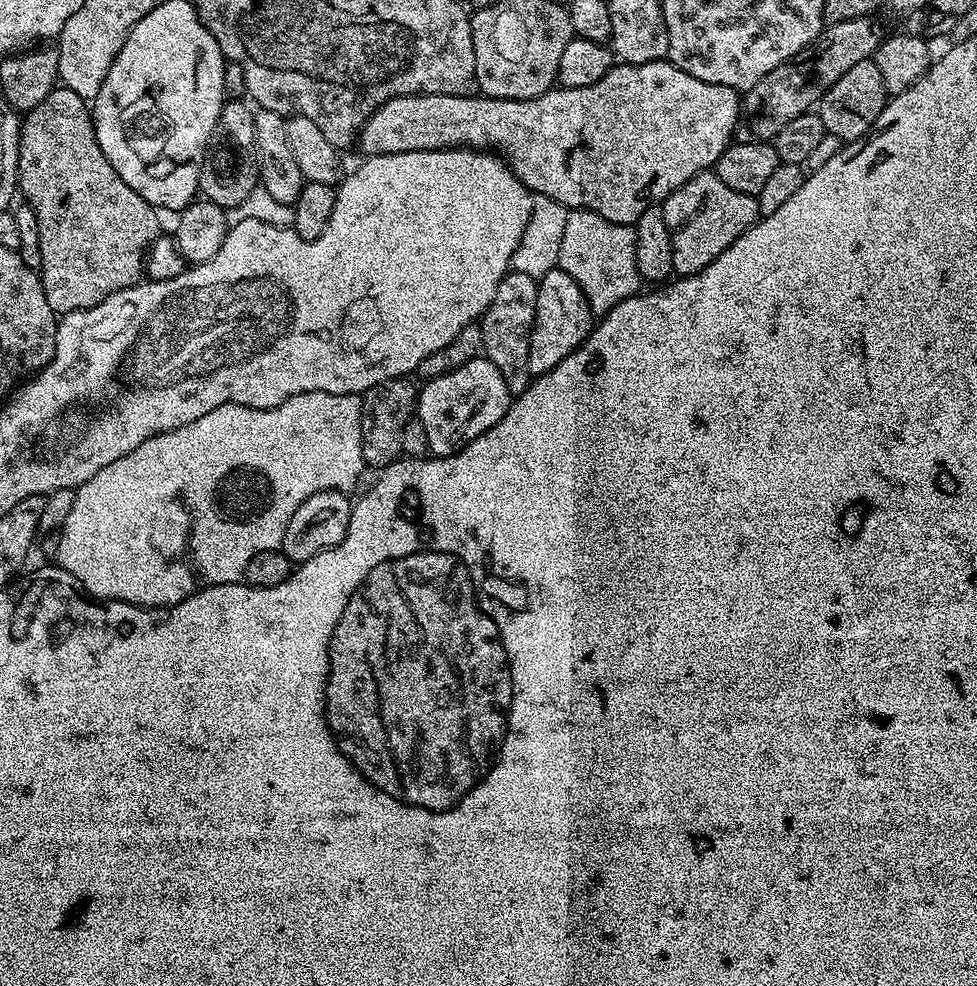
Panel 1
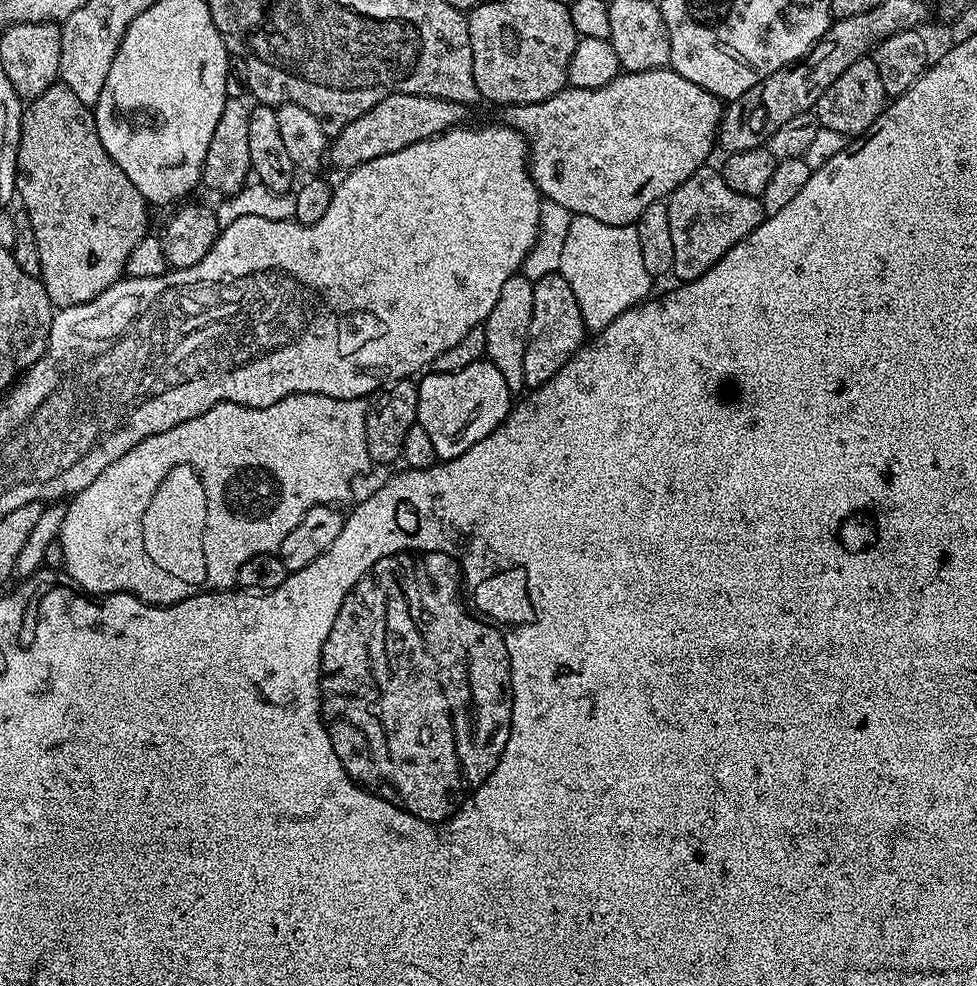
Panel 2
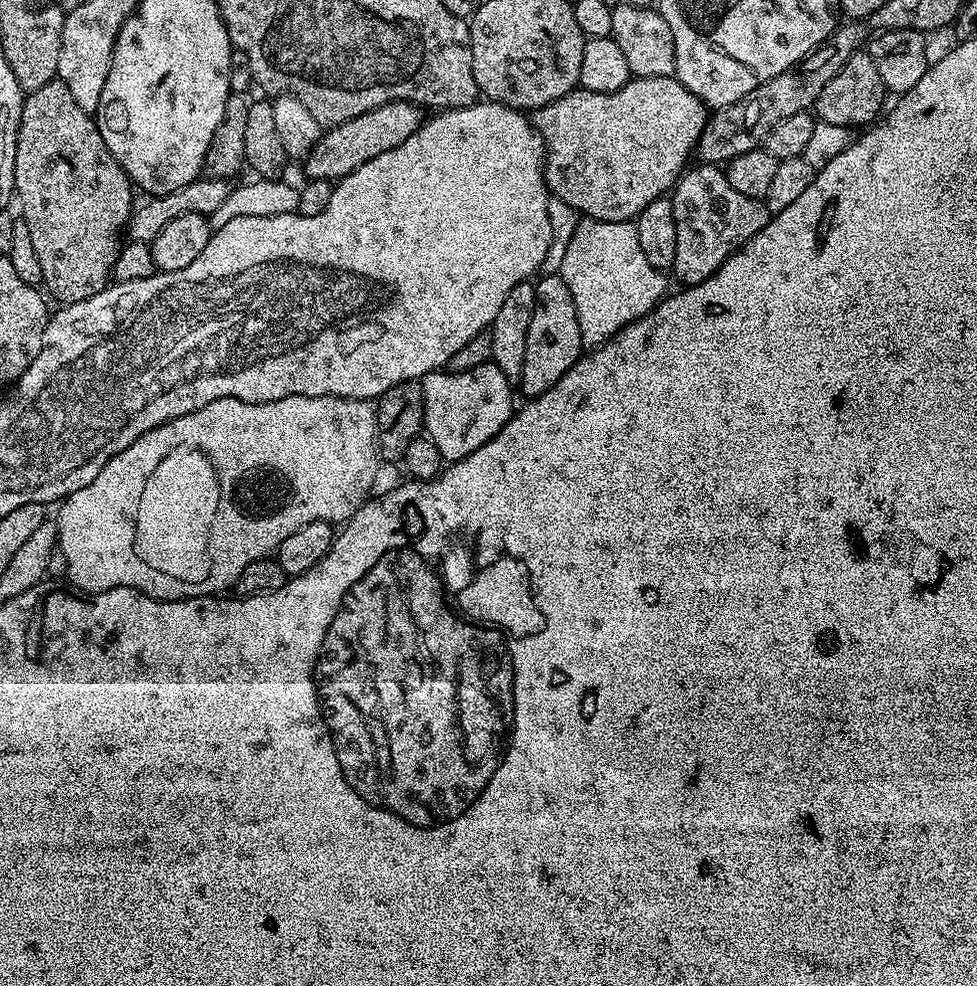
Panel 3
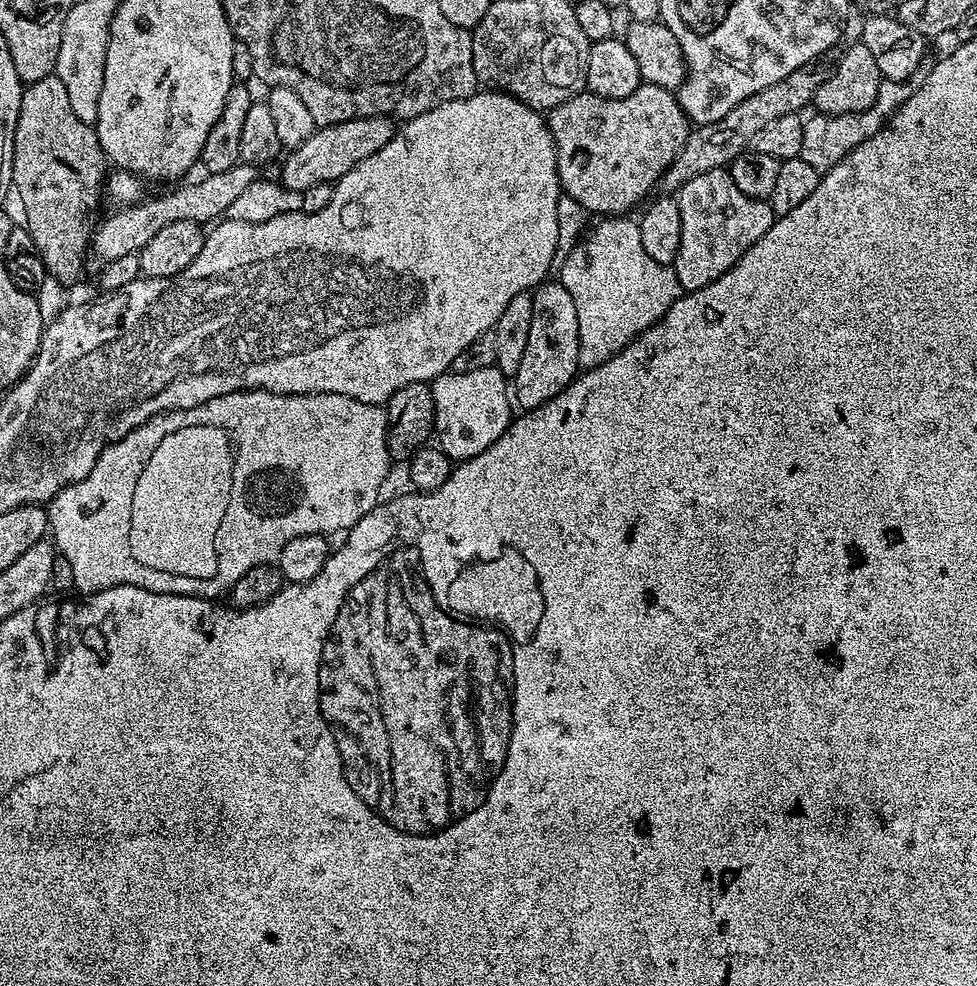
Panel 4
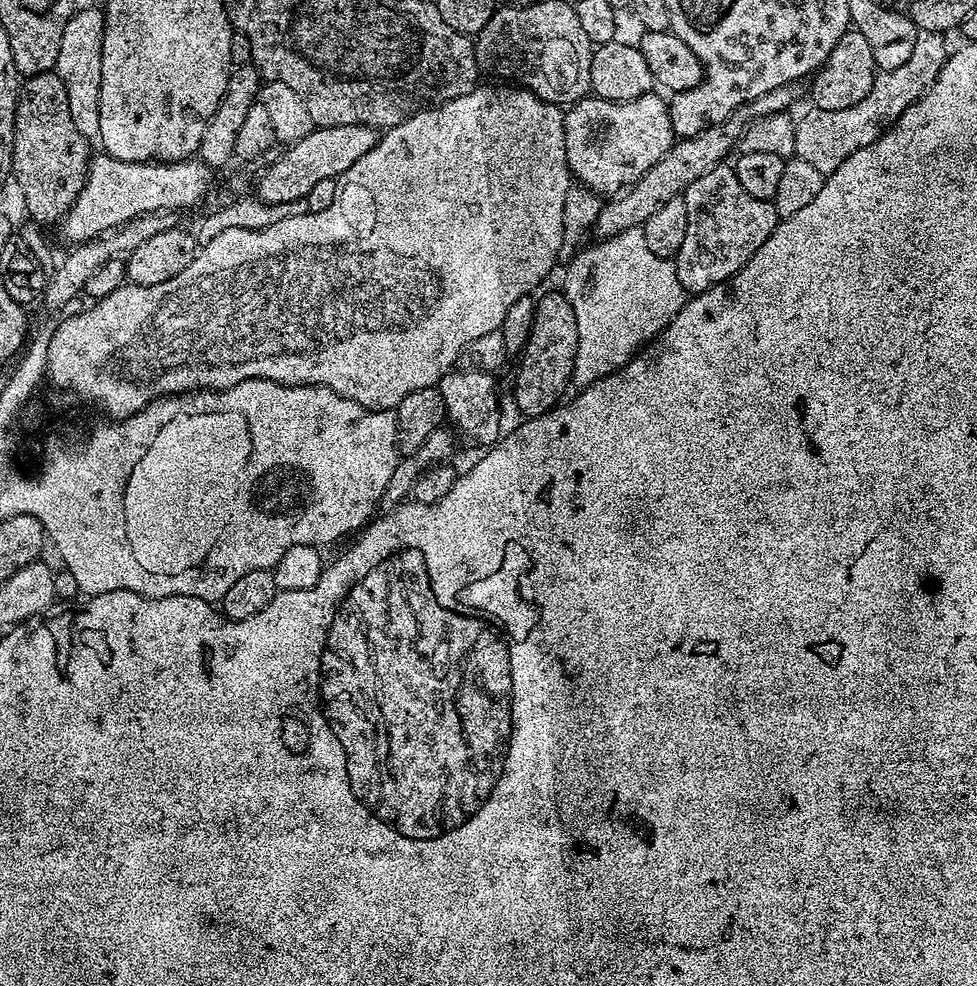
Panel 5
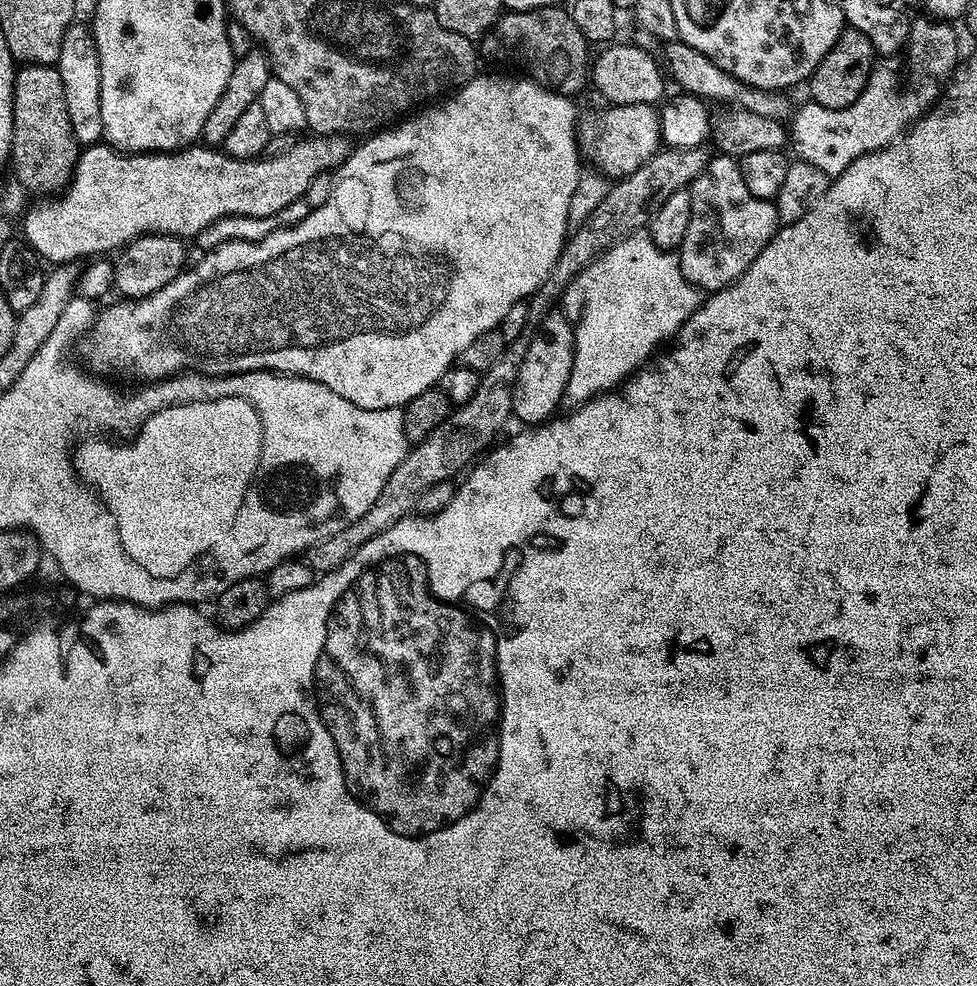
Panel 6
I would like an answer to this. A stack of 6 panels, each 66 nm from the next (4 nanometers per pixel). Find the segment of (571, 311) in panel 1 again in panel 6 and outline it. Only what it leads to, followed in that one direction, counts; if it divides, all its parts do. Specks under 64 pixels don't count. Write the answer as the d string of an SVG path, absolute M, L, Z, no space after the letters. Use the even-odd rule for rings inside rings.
M553 310L549 312L548 315L545 316L539 324L535 325L533 332L536 333L531 333L530 350L526 350L526 358L522 358L522 370L518 370L518 382L514 386L514 398L512 399L512 415L517 421L520 419L522 422L521 425L524 426L535 426L537 424L543 424L553 419L553 417L557 415L558 409L556 409L556 407L559 406L560 400L563 401L565 399L564 391L570 382L570 370L574 366L574 350L576 349L576 343L574 342L574 330L572 329L572 321L564 315L563 311Z

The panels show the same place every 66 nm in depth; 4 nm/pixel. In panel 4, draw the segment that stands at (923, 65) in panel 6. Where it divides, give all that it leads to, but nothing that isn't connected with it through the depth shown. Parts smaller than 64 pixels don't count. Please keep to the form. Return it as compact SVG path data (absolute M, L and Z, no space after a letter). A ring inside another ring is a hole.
M915 72L910 80L894 82L893 80L881 79L878 86L878 98L874 98L874 106L870 106L861 112L854 114L838 114L837 116L826 116L823 114L812 114L812 117L804 120L804 129L802 130L802 148L798 157L802 162L810 162L814 170L820 173L826 173L842 158L849 156L866 138L874 138L878 130L882 130L887 124L888 119L899 110L910 98L914 89L924 81L924 72Z

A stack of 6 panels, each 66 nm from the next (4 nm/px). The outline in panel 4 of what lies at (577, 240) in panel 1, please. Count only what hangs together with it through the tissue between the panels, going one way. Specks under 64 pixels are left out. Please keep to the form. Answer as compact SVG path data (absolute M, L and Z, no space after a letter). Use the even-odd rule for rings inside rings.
M632 218L601 219L596 229L593 227L585 231L558 270L559 283L570 290L570 298L574 298L574 310L578 310L578 362L581 369L593 368L595 364L606 362L621 352L637 334L657 324L682 295L675 267L654 262L654 258L646 254L646 249L642 247L639 223L635 219L628 219Z

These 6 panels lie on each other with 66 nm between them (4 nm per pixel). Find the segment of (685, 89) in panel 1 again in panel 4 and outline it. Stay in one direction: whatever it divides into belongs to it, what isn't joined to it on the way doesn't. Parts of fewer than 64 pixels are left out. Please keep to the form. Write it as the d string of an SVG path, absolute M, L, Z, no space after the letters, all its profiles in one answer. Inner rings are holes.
M641 83L626 98L602 98L593 92L576 93L546 116L556 143L556 169L563 195L574 198L600 218L628 214L653 187L682 150L690 121L670 88ZM392 116L353 118L341 124L317 128L310 138L306 138L306 142L302 142L302 146L291 149L283 157L279 165L279 183L295 192L304 193L310 190L310 186L318 186L318 182L332 184L341 180L347 172L354 170L354 166L358 166L358 162L370 158L370 154L378 154L378 150L382 150L382 146L386 146L386 142L396 136L396 129Z

